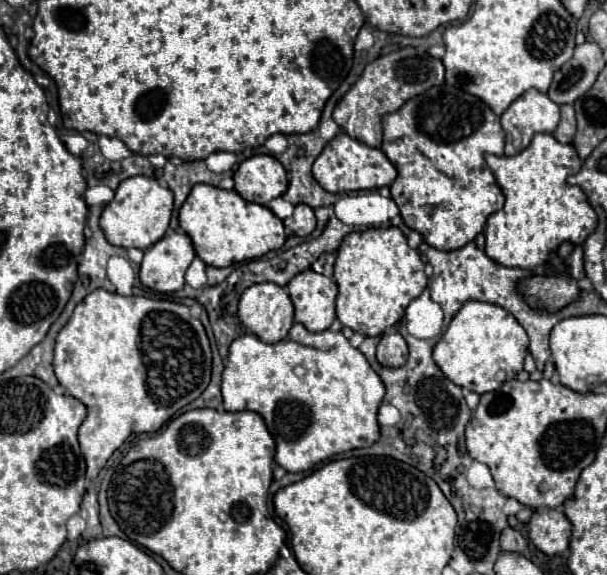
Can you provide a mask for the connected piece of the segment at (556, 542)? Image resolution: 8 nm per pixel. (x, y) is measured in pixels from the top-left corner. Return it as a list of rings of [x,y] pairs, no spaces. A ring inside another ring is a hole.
[[[535,509],[527,523],[531,543],[545,555],[559,555],[569,547],[571,521],[557,509]]]

